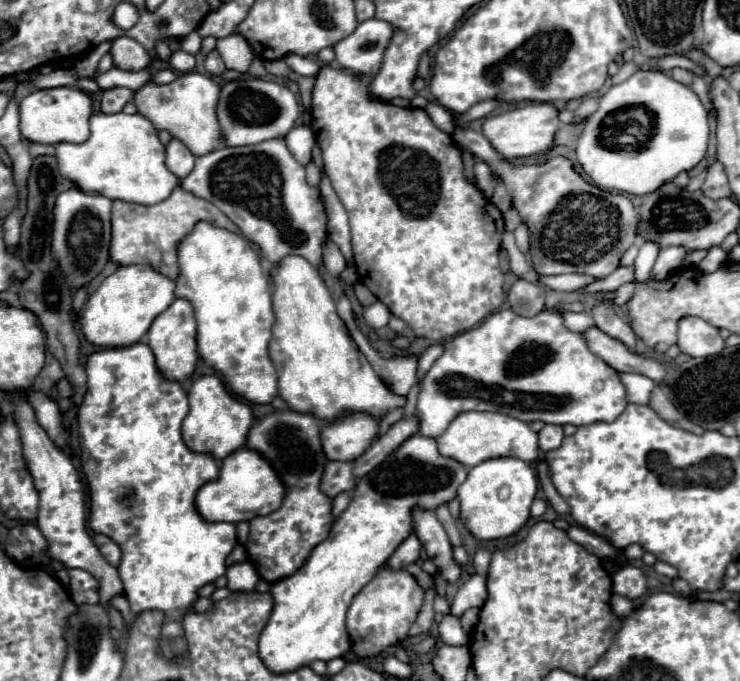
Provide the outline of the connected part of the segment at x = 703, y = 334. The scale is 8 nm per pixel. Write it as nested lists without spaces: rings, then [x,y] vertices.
[[[684,317],[678,325],[678,347],[690,357],[710,357],[724,349],[724,339],[704,319]]]

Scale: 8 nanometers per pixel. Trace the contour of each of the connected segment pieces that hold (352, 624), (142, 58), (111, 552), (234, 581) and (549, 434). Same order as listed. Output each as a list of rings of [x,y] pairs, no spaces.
[[[382,567],[378,575],[362,587],[362,591],[354,597],[348,617],[346,617],[346,629],[352,647],[344,655],[344,659],[372,659],[382,649],[390,645],[400,645],[408,637],[408,629],[412,625],[412,619],[418,617],[422,605],[424,605],[426,591],[418,585],[414,575],[404,571],[390,571],[388,567]]]
[[[130,37],[114,39],[110,55],[112,55],[114,67],[122,71],[140,71],[150,61],[150,55],[144,51],[144,47]]]
[[[94,535],[92,539],[94,539],[96,547],[100,549],[100,553],[106,557],[106,561],[110,561],[110,565],[118,567],[118,563],[120,563],[120,547],[106,535]]]
[[[248,561],[228,567],[226,577],[228,577],[228,589],[234,593],[252,593],[256,589],[256,583],[260,581],[258,571]]]
[[[544,425],[544,429],[538,433],[538,437],[540,437],[540,449],[544,453],[548,453],[548,451],[554,451],[562,445],[564,431],[560,425]]]

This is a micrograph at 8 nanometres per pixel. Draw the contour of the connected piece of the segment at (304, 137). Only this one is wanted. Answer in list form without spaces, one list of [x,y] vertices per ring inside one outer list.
[[[294,127],[286,137],[286,147],[294,155],[294,159],[300,165],[308,165],[312,161],[312,149],[314,149],[314,133],[310,127]]]

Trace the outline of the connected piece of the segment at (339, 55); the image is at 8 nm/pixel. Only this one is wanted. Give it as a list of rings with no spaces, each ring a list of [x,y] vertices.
[[[368,19],[358,29],[334,45],[336,61],[354,73],[376,75],[384,53],[394,37],[394,27],[380,19]]]

